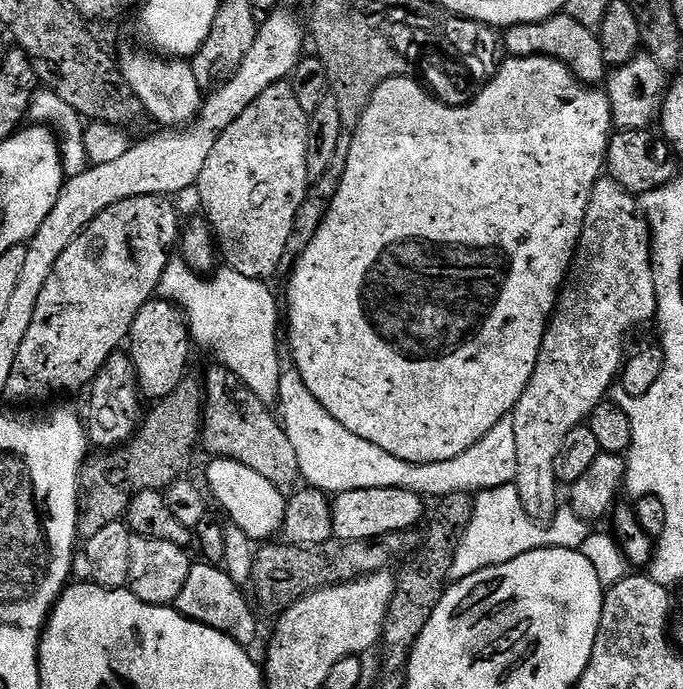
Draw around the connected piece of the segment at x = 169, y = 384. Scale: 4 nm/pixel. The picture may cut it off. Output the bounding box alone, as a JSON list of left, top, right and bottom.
[126,300,194,402]

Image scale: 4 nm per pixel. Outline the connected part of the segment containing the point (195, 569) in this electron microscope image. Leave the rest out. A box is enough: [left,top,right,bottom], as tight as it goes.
[175,562,256,646]

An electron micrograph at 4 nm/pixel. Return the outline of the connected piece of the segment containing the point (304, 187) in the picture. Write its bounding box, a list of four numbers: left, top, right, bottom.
[195,82,310,282]

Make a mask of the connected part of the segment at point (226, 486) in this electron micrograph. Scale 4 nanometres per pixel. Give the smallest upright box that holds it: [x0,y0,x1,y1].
[206,458,285,542]

